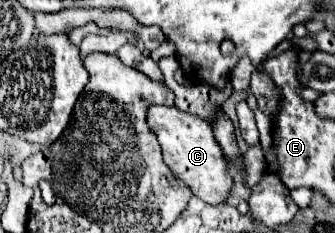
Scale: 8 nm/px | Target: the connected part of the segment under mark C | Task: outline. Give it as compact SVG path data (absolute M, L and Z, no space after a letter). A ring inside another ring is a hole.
M151 106L147 122L157 134L157 140L163 148L163 160L171 172L175 172L175 176L183 180L203 202L211 206L225 204L233 188L233 178L229 176L229 160L223 156L223 150L211 132L211 124L201 116L179 112L179 108L167 106Z

